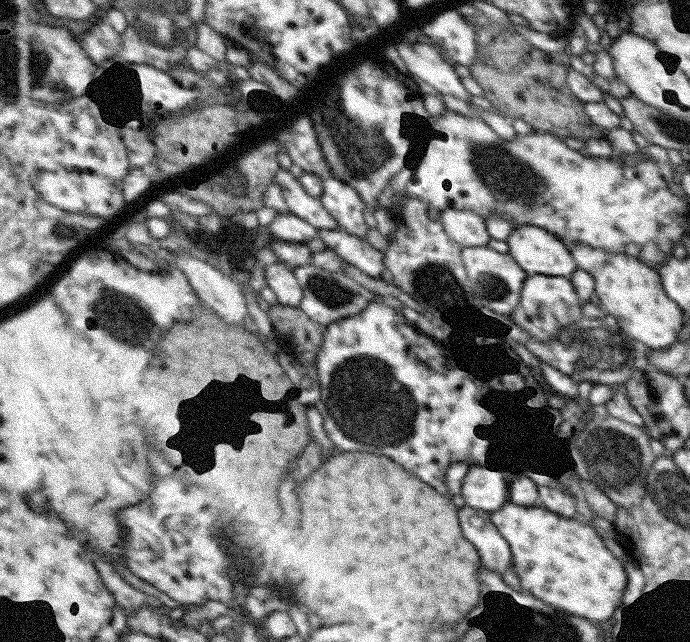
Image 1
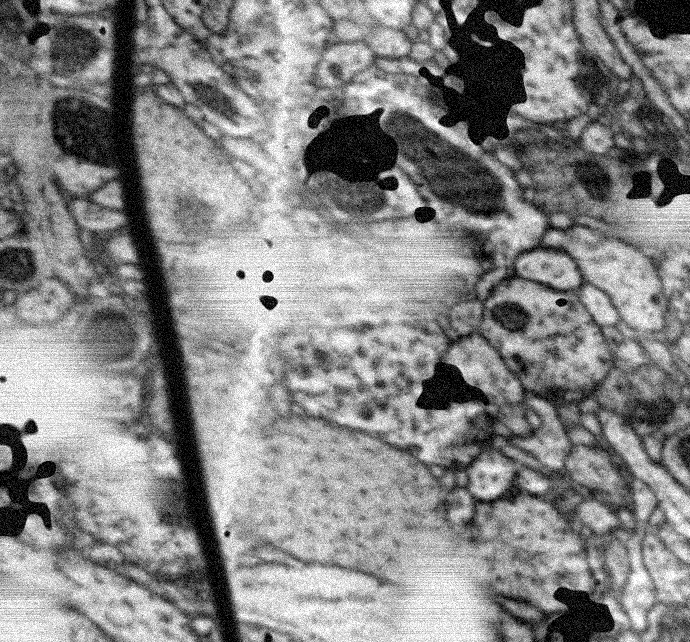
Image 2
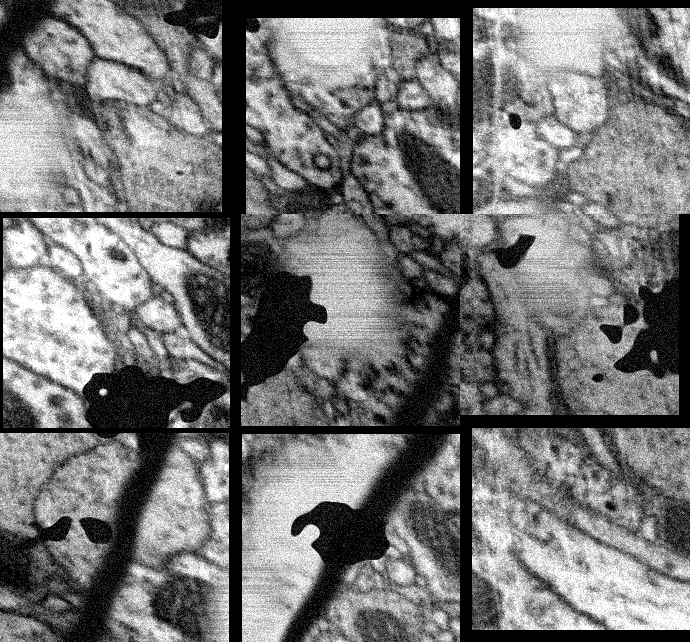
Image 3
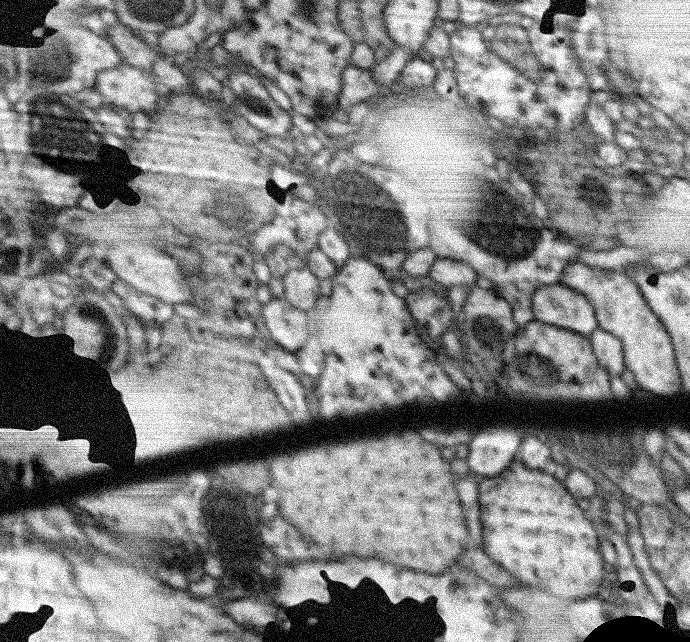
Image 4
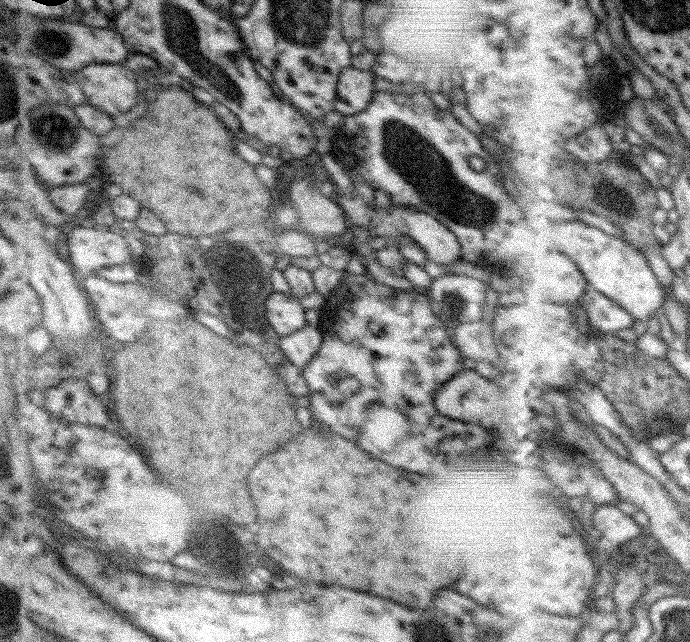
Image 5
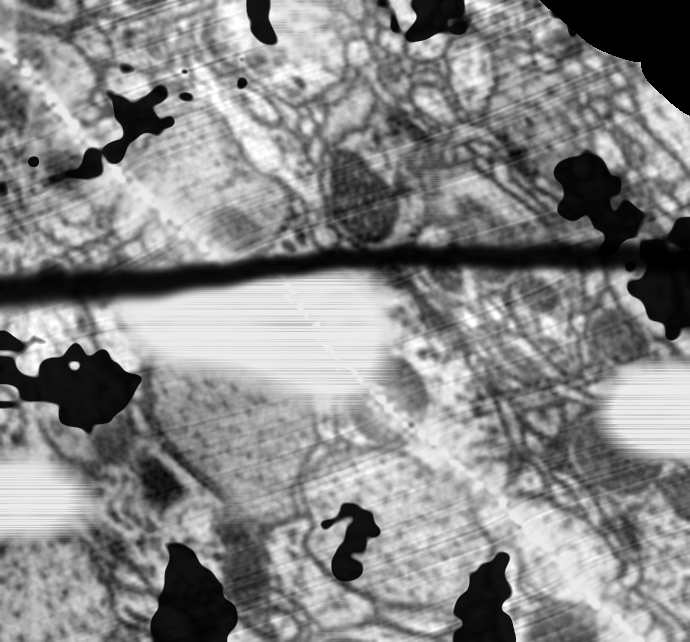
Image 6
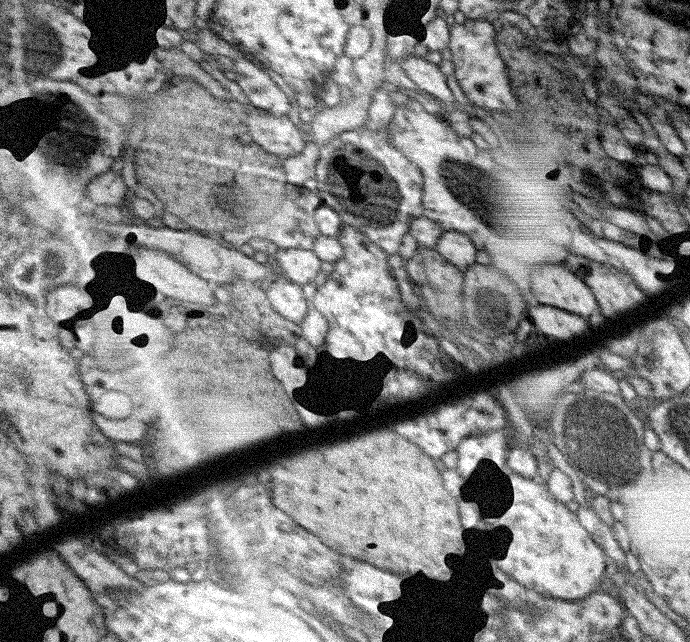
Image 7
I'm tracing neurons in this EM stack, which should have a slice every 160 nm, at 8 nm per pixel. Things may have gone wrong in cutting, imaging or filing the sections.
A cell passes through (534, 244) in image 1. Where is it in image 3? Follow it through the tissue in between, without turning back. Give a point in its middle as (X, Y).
(60, 49)

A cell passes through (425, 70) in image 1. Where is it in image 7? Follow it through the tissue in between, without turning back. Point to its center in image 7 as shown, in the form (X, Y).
(427, 76)

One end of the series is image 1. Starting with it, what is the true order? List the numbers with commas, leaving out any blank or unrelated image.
1, 6, 7, 4, 2, 5, 3

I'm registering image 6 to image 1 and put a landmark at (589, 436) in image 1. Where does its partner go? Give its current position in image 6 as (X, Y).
(594, 431)

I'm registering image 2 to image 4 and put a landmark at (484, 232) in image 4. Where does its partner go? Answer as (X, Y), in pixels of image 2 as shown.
(469, 197)

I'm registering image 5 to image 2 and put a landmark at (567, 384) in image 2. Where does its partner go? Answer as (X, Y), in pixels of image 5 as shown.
(572, 384)

